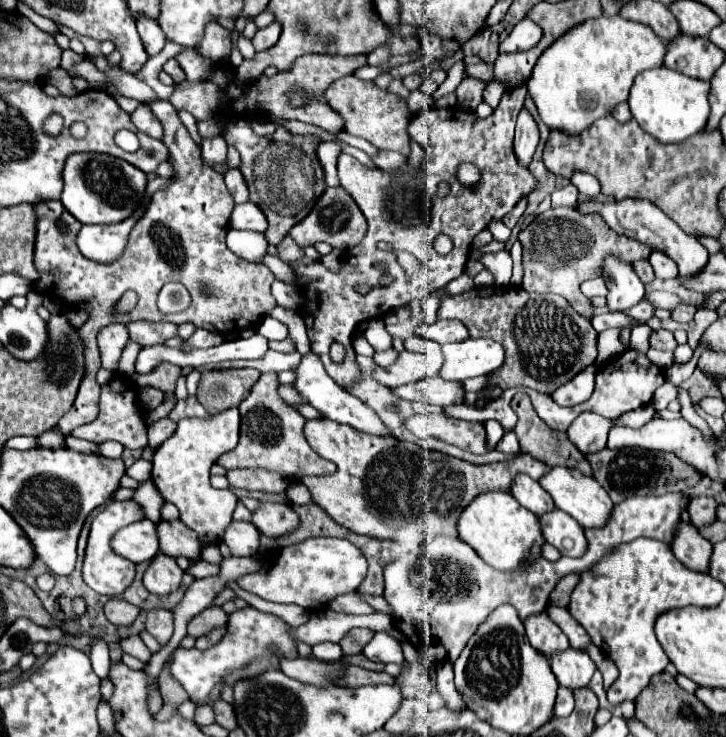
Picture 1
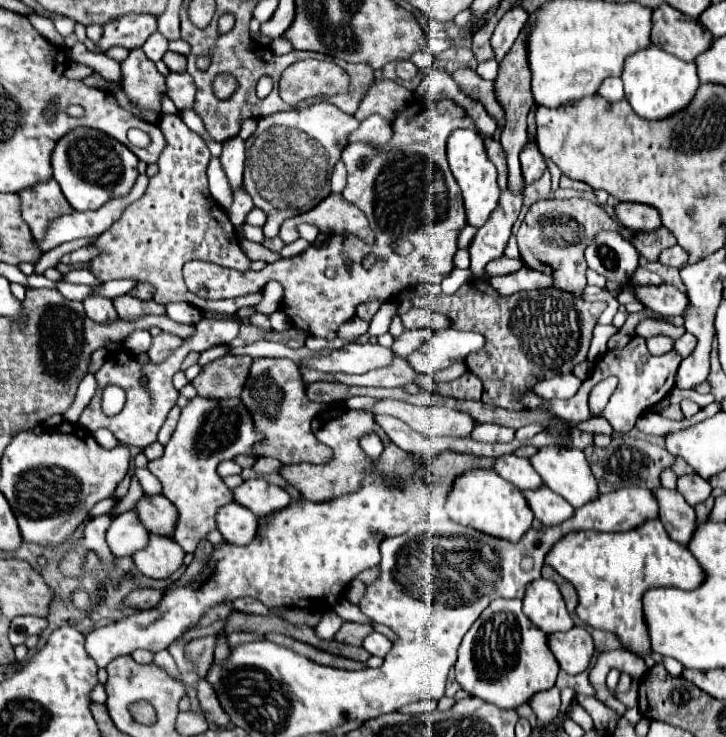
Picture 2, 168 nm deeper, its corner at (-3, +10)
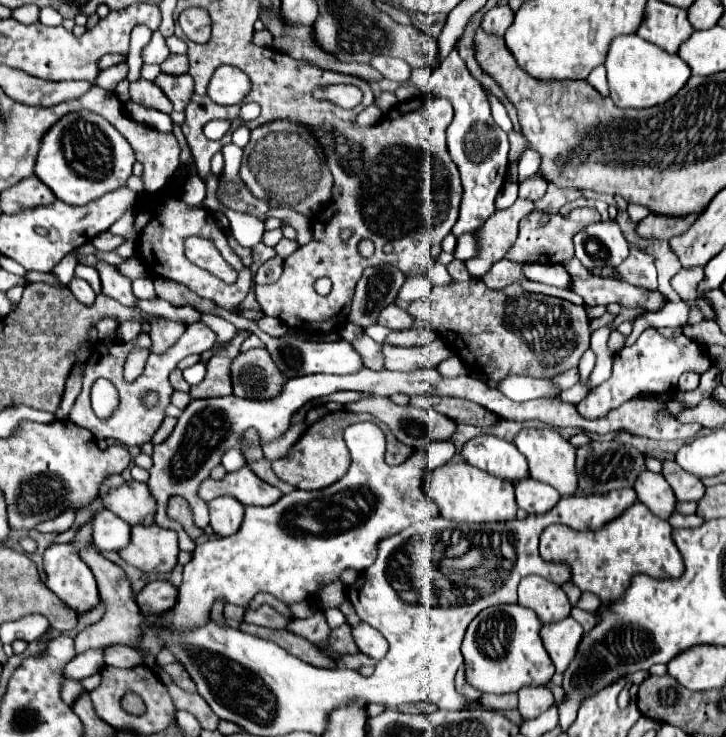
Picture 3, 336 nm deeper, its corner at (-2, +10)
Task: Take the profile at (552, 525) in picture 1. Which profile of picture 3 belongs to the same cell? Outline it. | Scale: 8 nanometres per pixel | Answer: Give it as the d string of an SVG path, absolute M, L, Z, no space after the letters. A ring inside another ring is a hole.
M531 477L515 483L515 497L517 505L527 513L547 513L561 499L561 495L551 485L539 483Z

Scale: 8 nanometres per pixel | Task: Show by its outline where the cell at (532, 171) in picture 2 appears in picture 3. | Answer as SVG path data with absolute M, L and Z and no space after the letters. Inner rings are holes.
M535 173L529 179L525 179L523 183L519 183L519 197L537 201L545 195L545 189L547 189L547 181L541 177L541 173Z

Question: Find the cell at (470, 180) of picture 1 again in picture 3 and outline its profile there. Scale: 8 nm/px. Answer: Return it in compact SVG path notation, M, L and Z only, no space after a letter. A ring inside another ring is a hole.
M457 43L443 59L443 63L433 71L427 91L437 97L449 99L455 109L455 117L447 129L447 149L461 173L463 199L453 233L457 237L463 233L475 233L495 213L495 197L499 195L507 177L507 133L495 125L481 83L467 71L463 59L459 57Z

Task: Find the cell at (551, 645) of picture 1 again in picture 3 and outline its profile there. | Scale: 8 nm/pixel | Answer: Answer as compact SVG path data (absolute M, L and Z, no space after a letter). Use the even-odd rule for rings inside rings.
M529 575L519 585L519 605L533 609L543 623L555 623L569 617L571 605L563 589L543 577Z

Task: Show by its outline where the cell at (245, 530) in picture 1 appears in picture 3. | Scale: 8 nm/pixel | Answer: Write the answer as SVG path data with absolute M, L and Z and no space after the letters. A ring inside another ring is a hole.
M217 497L209 501L211 527L219 537L237 533L243 521L243 505L233 497Z

